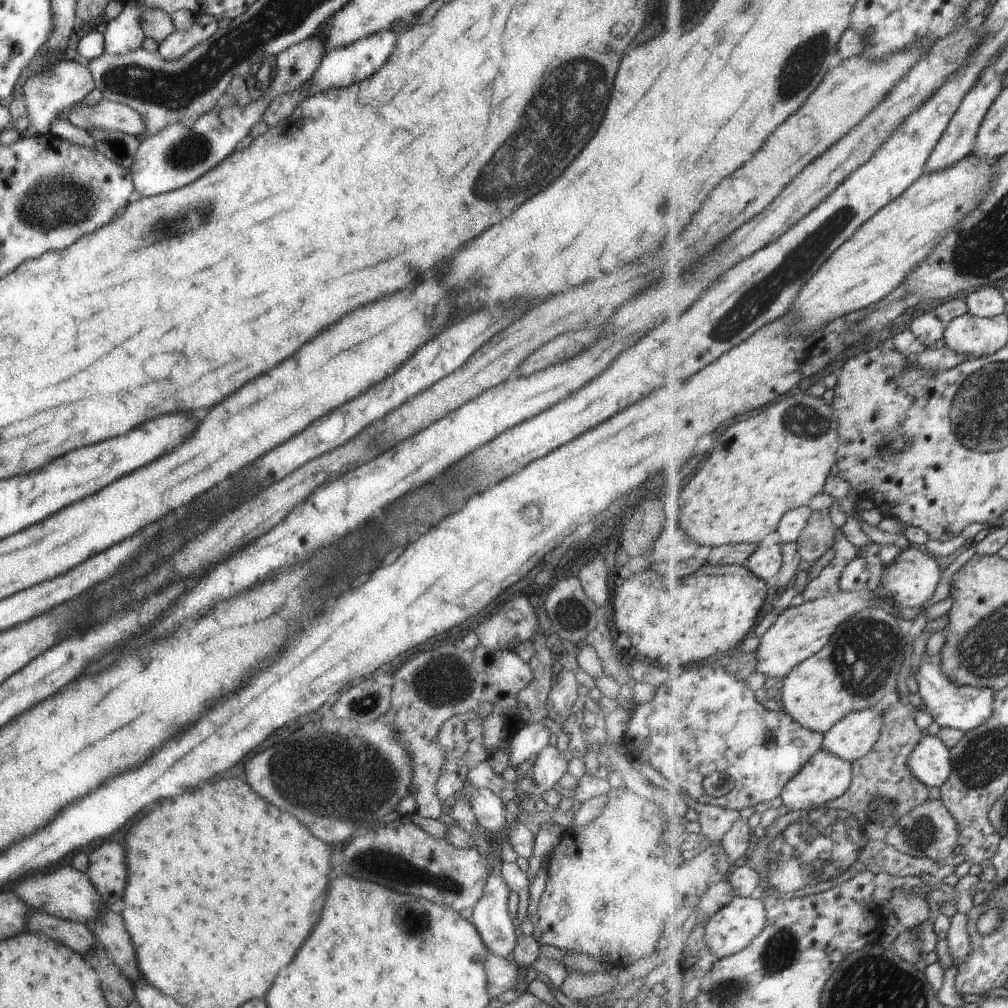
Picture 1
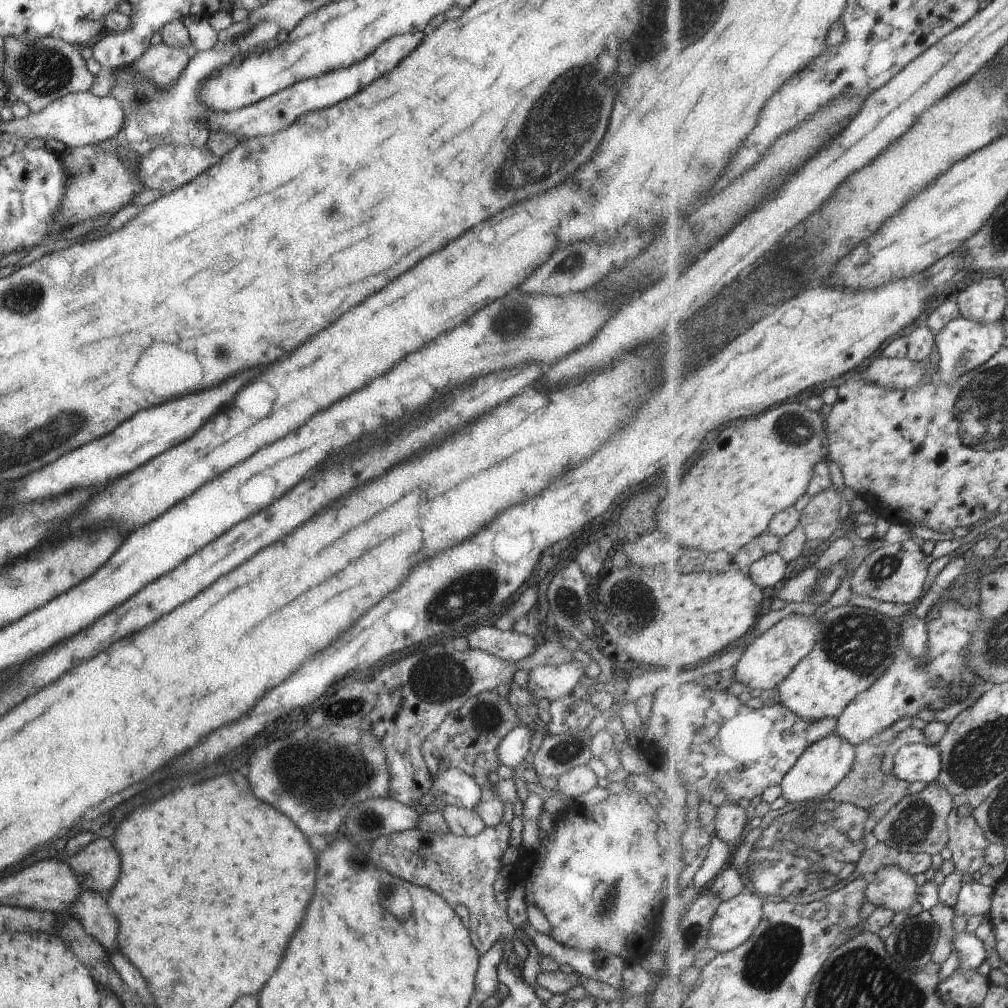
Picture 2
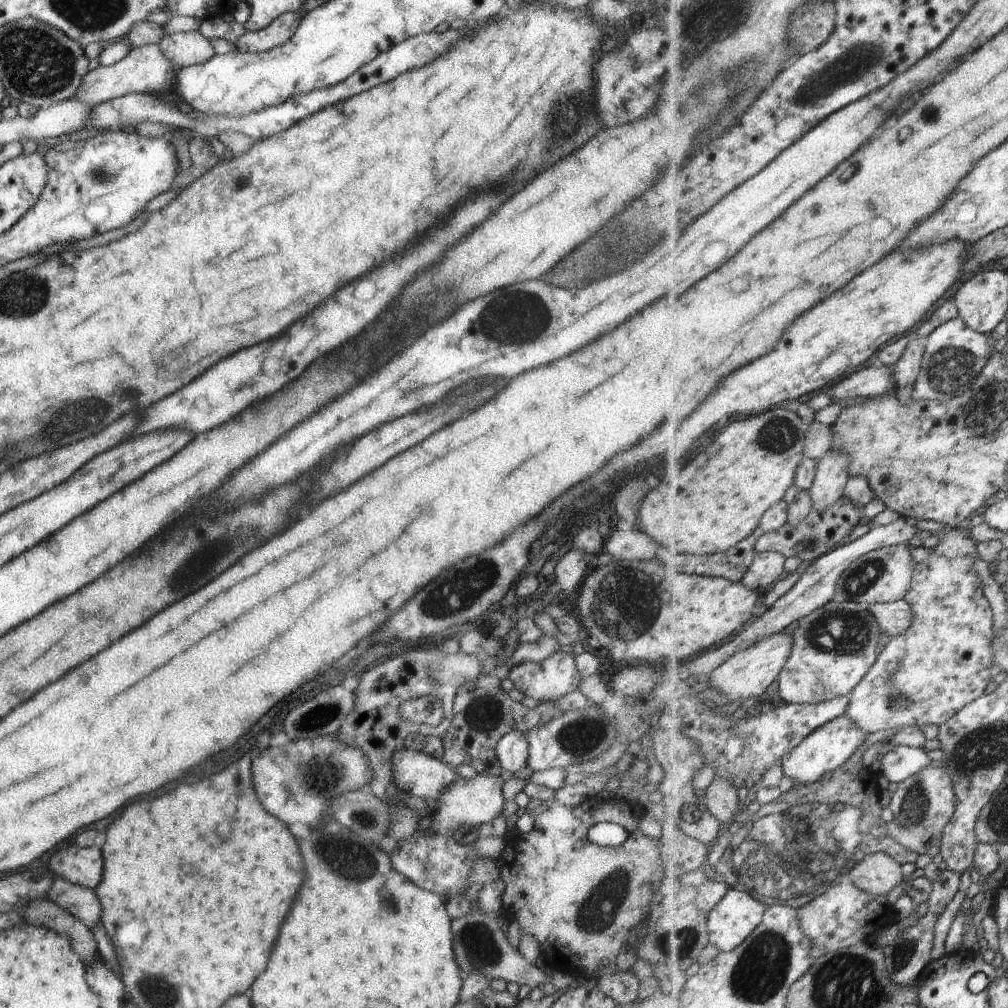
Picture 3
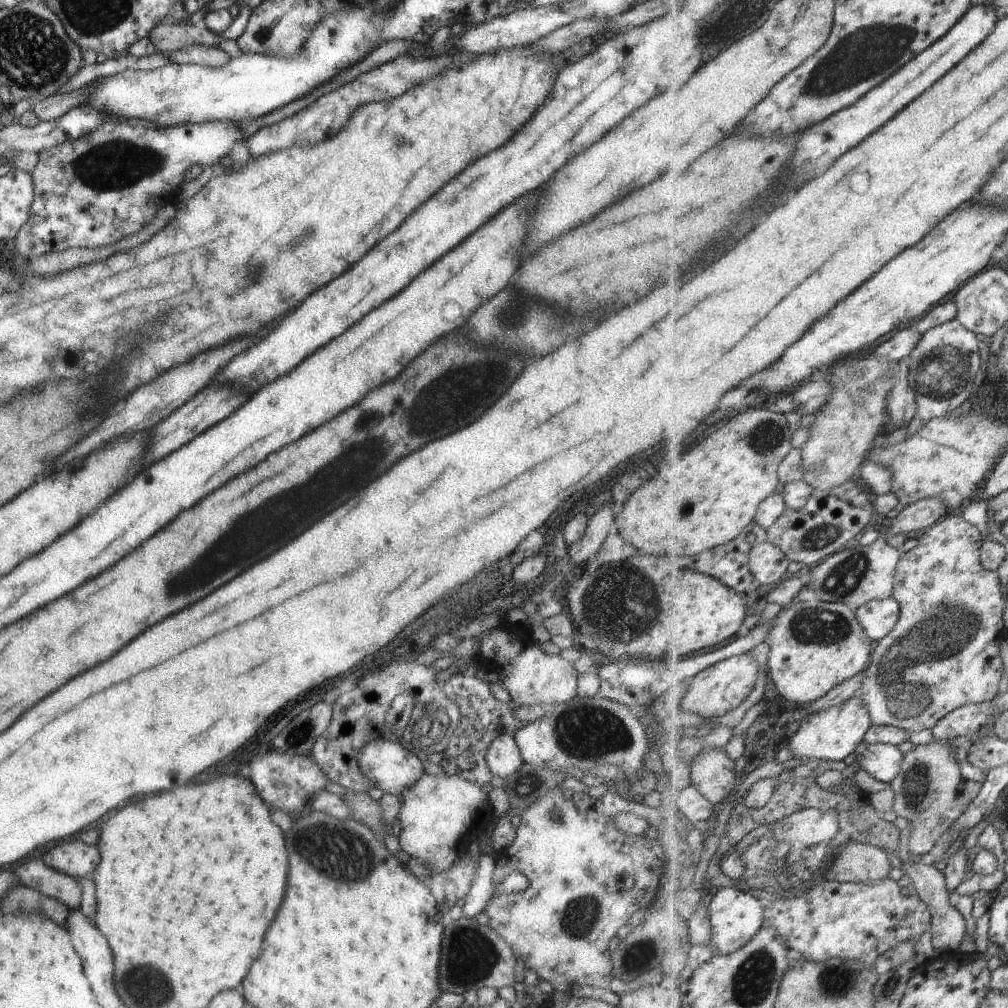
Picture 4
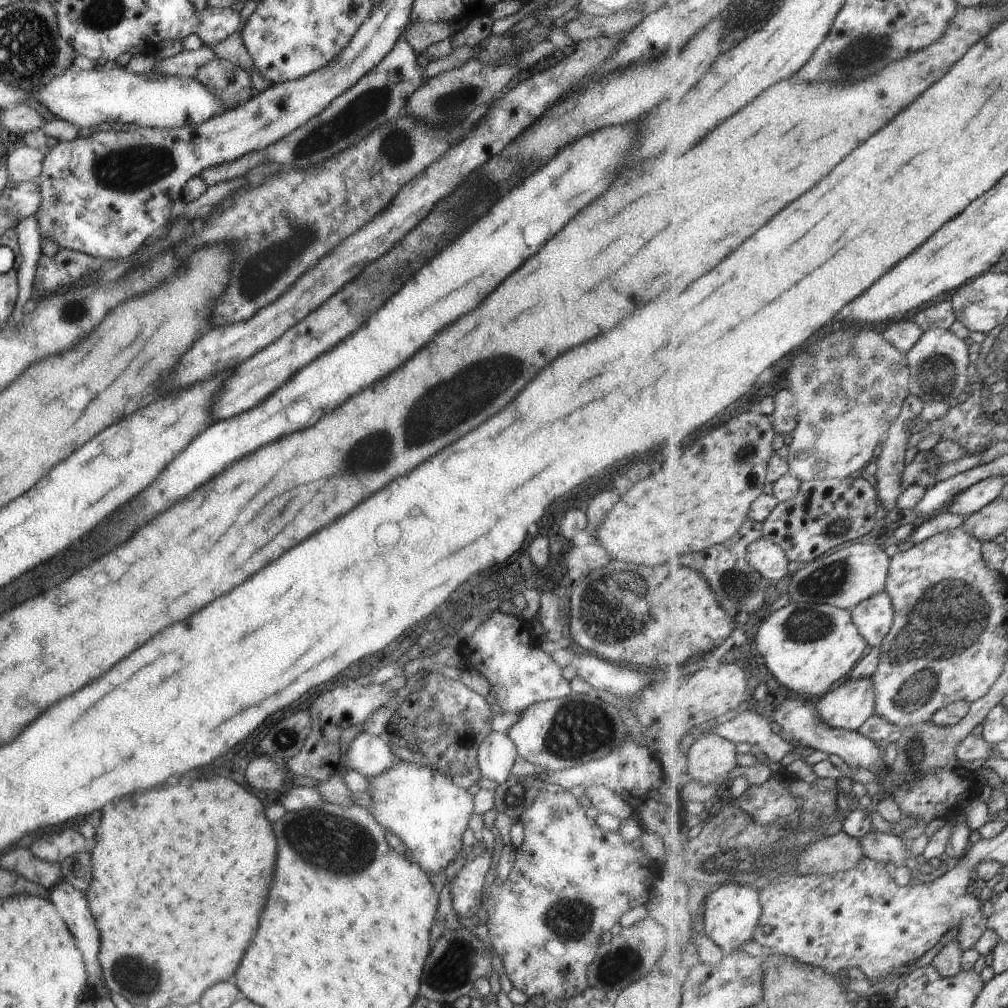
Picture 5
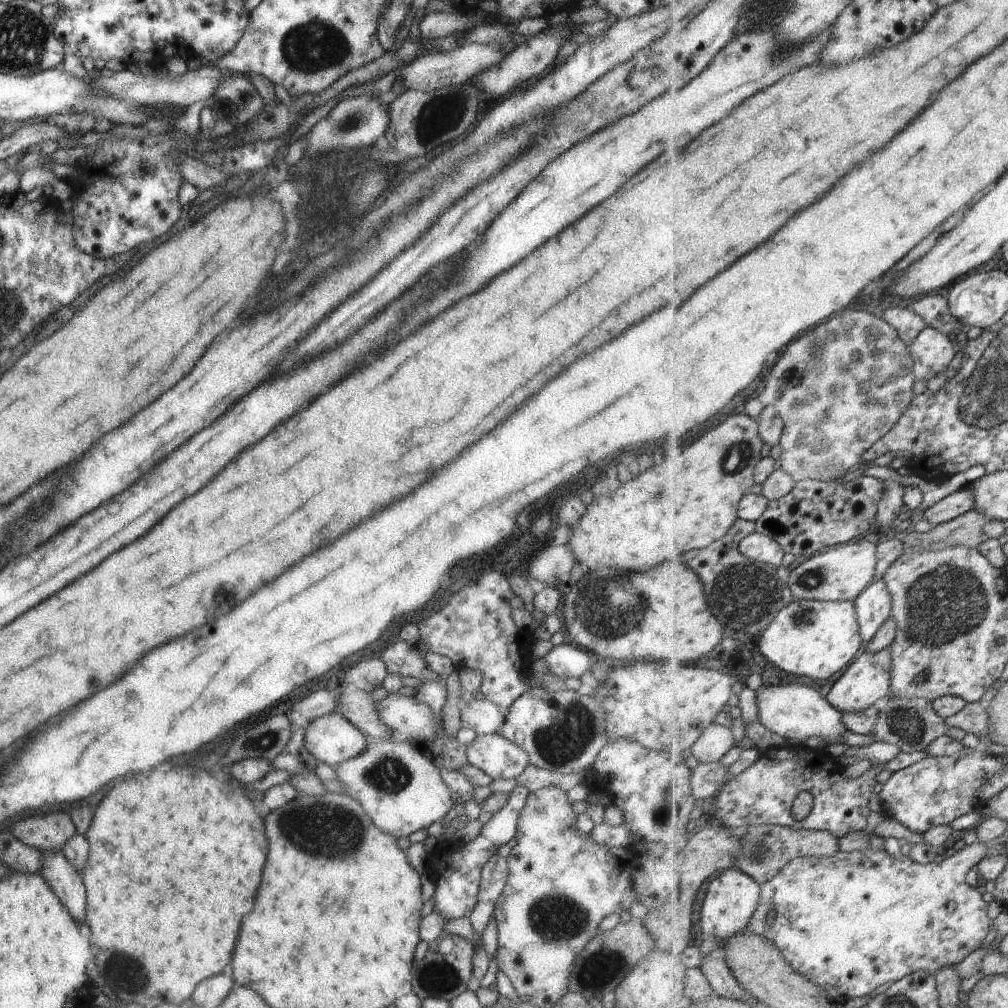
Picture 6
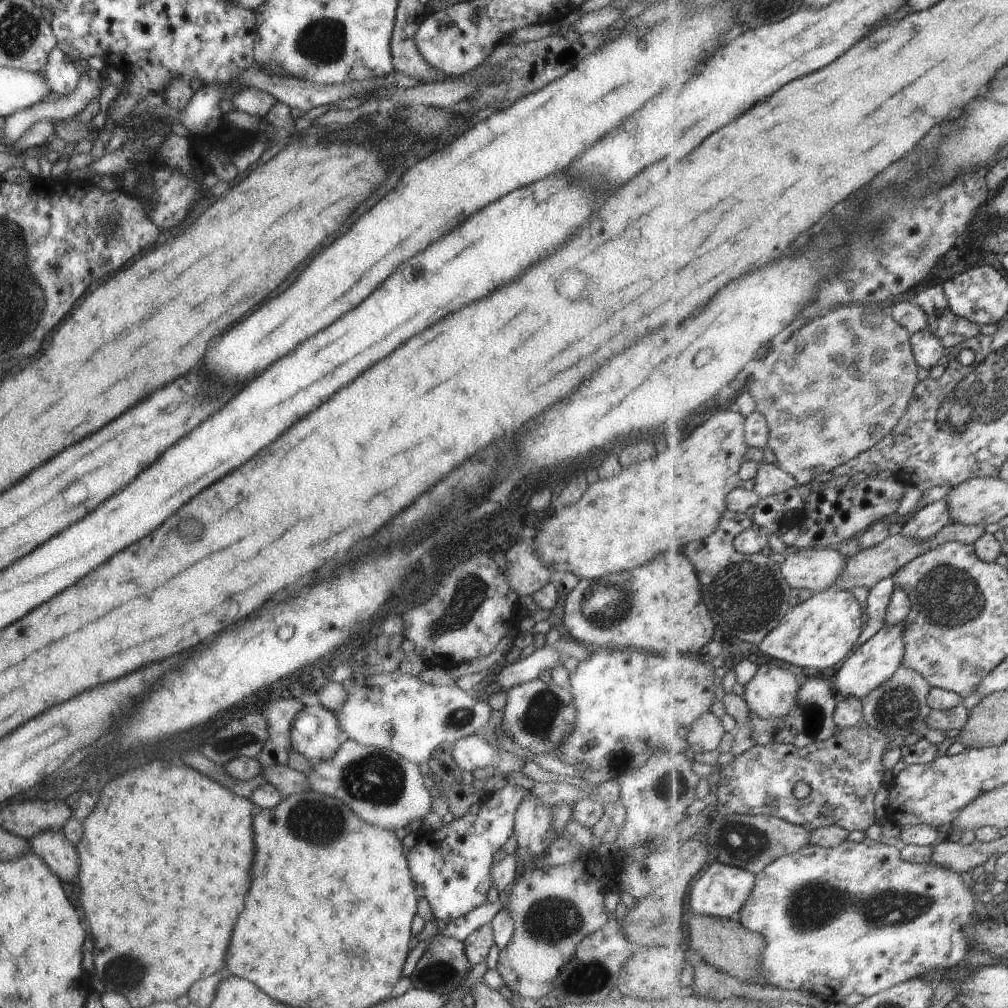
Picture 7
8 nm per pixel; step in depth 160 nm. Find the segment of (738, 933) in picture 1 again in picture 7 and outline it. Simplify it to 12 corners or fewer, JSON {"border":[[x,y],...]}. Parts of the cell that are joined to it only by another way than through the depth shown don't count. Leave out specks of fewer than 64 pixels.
{"border":[[713,860],[697,874],[689,913],[736,919],[755,874]]}

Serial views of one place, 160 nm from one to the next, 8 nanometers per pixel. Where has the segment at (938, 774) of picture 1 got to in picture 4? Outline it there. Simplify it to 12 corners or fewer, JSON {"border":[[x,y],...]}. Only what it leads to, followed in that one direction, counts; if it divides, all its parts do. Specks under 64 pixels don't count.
{"border":[[886,743],[856,753],[861,769],[891,784],[903,772],[905,753]]}

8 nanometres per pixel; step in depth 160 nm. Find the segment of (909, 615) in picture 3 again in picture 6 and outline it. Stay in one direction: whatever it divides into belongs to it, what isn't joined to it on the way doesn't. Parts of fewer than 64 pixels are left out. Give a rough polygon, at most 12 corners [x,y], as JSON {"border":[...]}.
{"border":[[882,578],[853,603],[866,645],[891,618],[894,600]]}

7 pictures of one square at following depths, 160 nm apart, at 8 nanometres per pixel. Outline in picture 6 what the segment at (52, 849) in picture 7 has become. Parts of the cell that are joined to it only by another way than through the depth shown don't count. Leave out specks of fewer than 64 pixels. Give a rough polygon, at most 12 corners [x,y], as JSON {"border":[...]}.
{"border":[[61,848],[45,851],[37,873],[68,914],[84,921],[86,891]]}

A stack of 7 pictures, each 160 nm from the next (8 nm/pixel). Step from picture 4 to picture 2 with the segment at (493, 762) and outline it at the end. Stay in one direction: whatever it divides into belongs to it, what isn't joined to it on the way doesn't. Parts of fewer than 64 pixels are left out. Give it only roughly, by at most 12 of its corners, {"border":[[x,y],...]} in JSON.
{"border":[[513,727],[495,746],[499,764],[514,768],[529,752],[532,731]]}

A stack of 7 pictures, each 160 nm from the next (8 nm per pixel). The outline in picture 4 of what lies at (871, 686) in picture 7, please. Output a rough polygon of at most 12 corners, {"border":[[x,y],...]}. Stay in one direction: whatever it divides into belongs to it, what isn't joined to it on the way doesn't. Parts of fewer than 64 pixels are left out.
{"border":[[858,694],[807,715],[787,739],[793,758],[843,761],[866,741]]}

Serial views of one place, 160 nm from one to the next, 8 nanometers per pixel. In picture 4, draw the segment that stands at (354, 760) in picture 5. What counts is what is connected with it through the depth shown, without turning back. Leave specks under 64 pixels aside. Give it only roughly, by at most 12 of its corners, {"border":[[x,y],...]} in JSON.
{"border":[[381,738],[357,756],[383,794],[401,794],[425,776],[403,743]]}

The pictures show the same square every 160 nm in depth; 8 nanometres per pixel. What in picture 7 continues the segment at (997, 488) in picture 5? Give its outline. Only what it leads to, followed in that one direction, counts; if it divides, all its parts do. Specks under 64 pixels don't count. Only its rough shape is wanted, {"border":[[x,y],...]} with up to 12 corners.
{"border":[[939,500],[905,523],[907,538],[933,538],[953,522],[951,506]]}

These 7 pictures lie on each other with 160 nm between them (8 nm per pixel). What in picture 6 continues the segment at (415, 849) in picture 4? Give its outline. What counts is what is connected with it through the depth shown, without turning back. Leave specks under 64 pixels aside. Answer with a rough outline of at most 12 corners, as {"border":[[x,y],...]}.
{"border":[[368,738],[333,771],[395,839],[454,806],[436,764]]}

